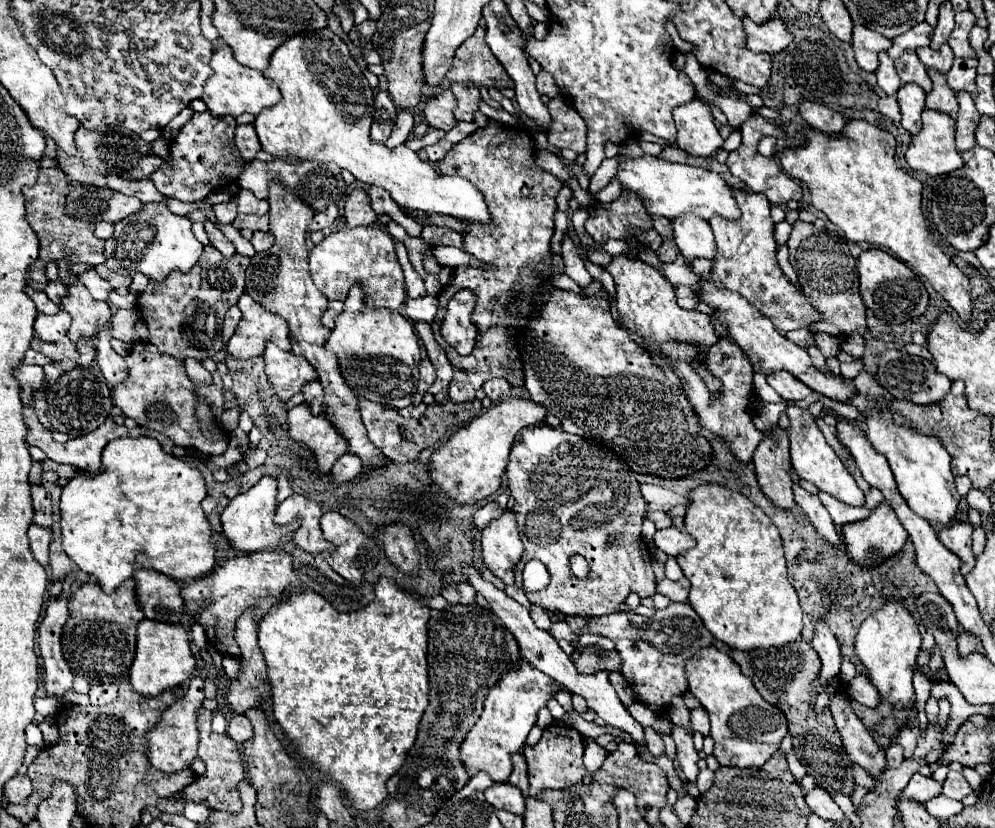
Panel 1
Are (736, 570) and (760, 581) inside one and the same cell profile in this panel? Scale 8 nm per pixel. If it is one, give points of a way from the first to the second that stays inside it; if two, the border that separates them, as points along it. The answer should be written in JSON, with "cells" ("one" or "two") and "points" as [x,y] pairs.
{"cells":"one","points":[[751,570]]}

